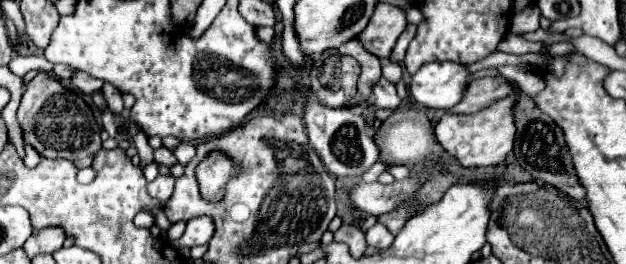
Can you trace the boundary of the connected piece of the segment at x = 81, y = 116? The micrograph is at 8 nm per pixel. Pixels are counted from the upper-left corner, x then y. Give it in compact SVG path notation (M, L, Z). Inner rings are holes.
M40 71L28 85L18 107L18 123L24 133L24 141L34 147L42 157L68 159L78 169L90 167L94 155L102 149L100 123L96 121L94 109L88 105L84 95L66 89L56 77Z

